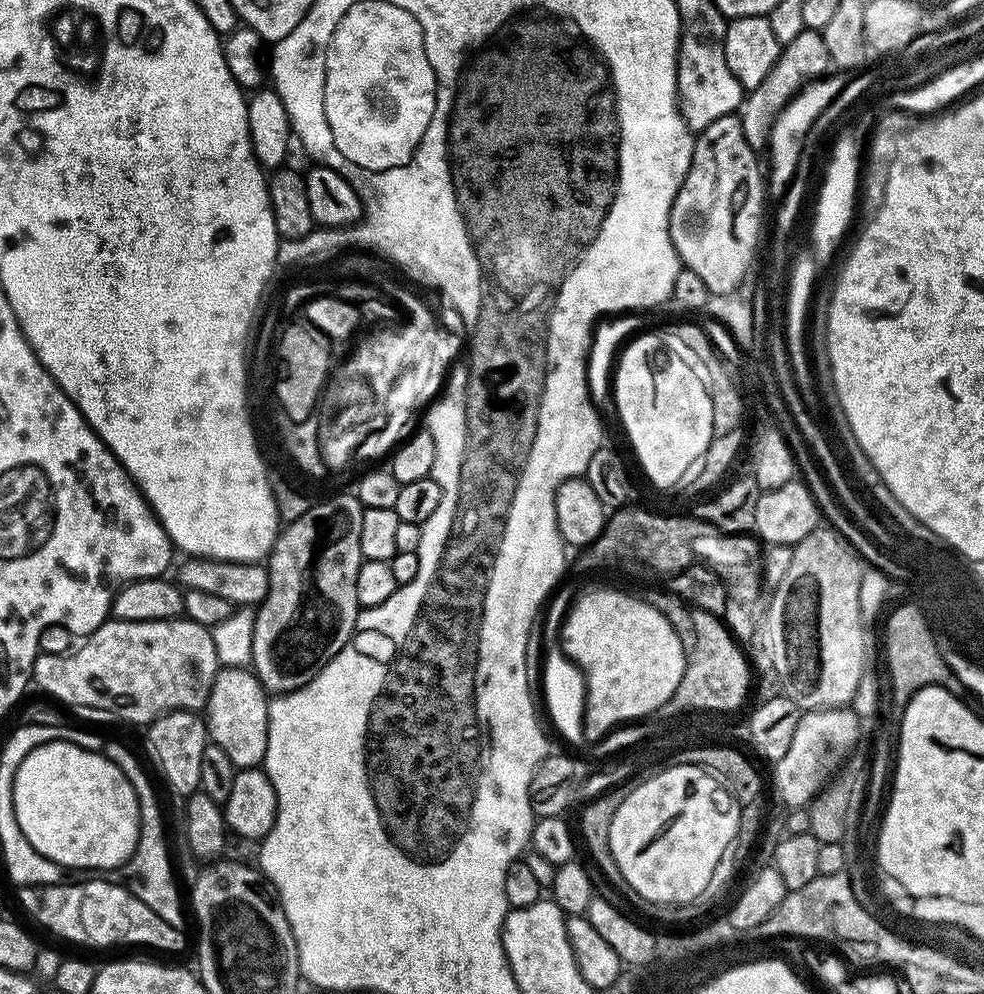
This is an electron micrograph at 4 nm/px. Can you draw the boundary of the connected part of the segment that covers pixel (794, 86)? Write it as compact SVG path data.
M805 30L794 38L794 42L783 45L779 58L770 66L770 74L758 82L756 88L745 95L738 115L742 122L742 132L746 134L746 142L757 150L767 149L772 138L774 122L782 114L782 110L790 103L806 85L813 80L821 79L829 71L832 59L826 54L824 33L820 30Z

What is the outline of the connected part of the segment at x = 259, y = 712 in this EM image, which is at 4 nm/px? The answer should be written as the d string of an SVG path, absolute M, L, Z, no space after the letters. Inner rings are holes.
M221 667L210 690L206 705L206 723L211 743L226 752L236 770L259 768L263 765L268 745L269 693L257 678L255 671L247 667Z

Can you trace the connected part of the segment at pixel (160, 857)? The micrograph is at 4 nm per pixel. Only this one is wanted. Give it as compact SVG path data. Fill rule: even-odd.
M112 740L103 745L102 755L110 762L114 762L114 766L118 766L118 770L122 770L122 774L126 774L126 778L130 782L130 786L134 786L134 794L138 798L138 806L140 807L140 833L138 834L138 842L134 854L129 859L132 866L132 885L136 890L142 890L142 902L146 902L146 906L150 906L150 910L155 910L162 902L172 902L172 900L182 900L182 892L176 889L176 880L172 877L172 864L168 861L168 836L164 833L164 816L160 813L160 800L156 797L156 788L152 785L152 780L148 777L146 769L140 765L140 760L127 748L124 744Z

